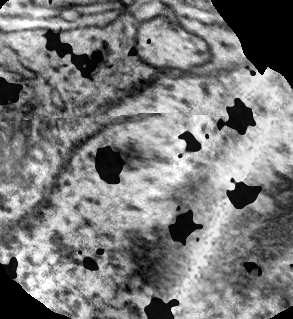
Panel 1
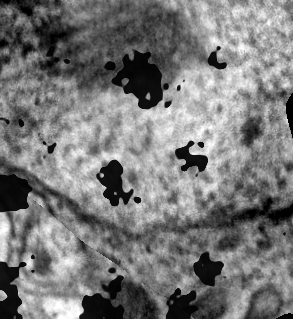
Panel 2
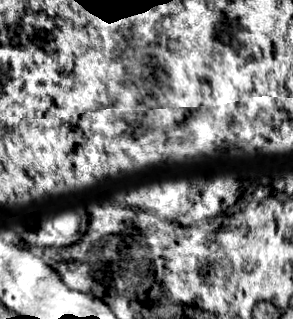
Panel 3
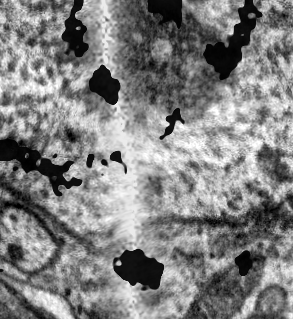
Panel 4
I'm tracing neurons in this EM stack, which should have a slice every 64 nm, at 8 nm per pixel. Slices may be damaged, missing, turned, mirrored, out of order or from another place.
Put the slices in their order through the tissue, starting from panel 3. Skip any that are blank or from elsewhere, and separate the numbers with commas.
3, 2, 4, 1

